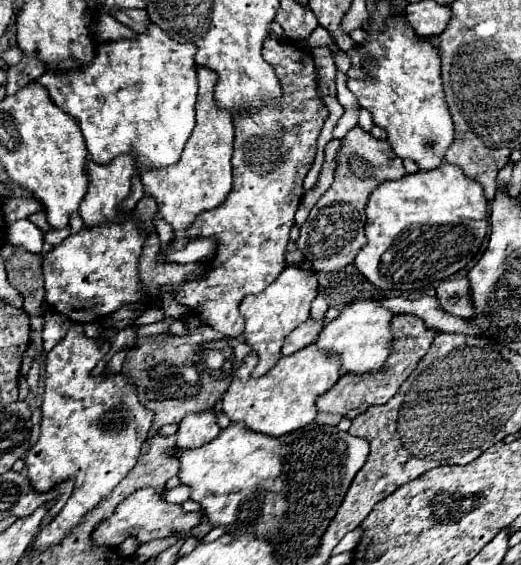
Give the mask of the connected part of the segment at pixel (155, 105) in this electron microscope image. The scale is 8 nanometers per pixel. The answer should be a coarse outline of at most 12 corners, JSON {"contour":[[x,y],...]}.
{"contour":[[150,24],[36,80],[90,162],[176,164],[192,132],[194,44]]}

